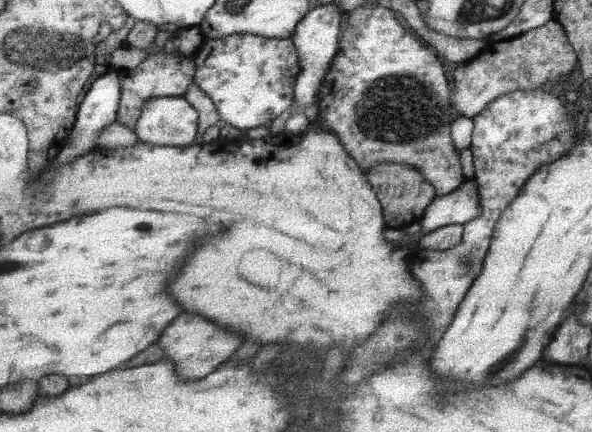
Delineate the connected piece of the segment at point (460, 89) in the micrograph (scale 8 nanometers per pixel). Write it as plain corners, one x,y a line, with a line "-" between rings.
555,19
526,31
517,38
489,41
479,55
453,71
453,109
459,111
460,116
471,119
498,95
541,86
545,81
556,81
561,75
566,77
576,62
576,53
568,43
562,26

